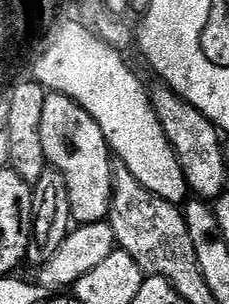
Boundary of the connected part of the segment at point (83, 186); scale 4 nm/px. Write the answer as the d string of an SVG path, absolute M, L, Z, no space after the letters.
M46 92L43 103L43 119L39 123L39 136L43 138L43 155L52 168L63 175L67 187L67 199L71 199L71 215L77 225L90 225L106 220L113 202L113 162L107 139L83 111L75 99L62 93Z

